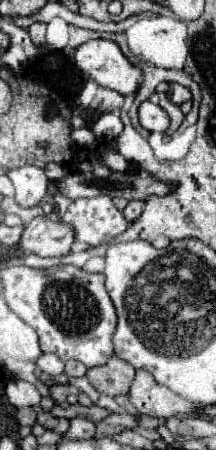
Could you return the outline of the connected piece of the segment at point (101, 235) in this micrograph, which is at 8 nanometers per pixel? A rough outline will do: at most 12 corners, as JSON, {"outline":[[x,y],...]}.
{"outline":[[108,195],[72,201],[62,221],[92,247],[128,229]]}

